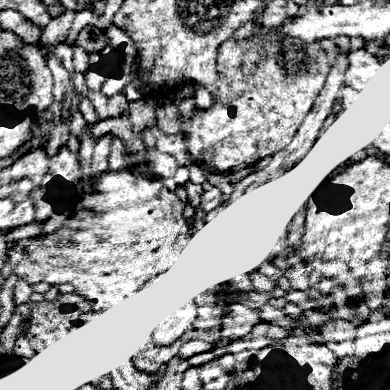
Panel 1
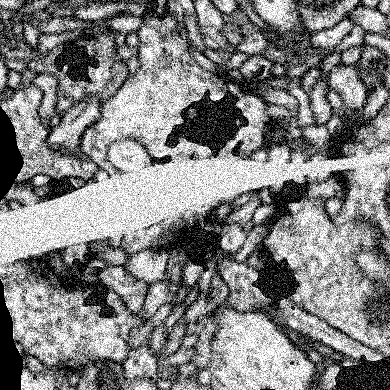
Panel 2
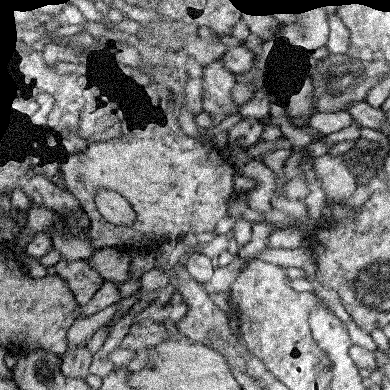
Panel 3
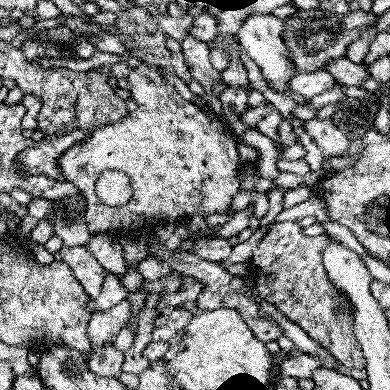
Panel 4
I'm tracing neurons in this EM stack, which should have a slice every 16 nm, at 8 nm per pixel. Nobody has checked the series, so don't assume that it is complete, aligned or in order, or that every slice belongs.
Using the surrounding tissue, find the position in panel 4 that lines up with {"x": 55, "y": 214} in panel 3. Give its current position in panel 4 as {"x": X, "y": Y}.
{"x": 55, "y": 202}

